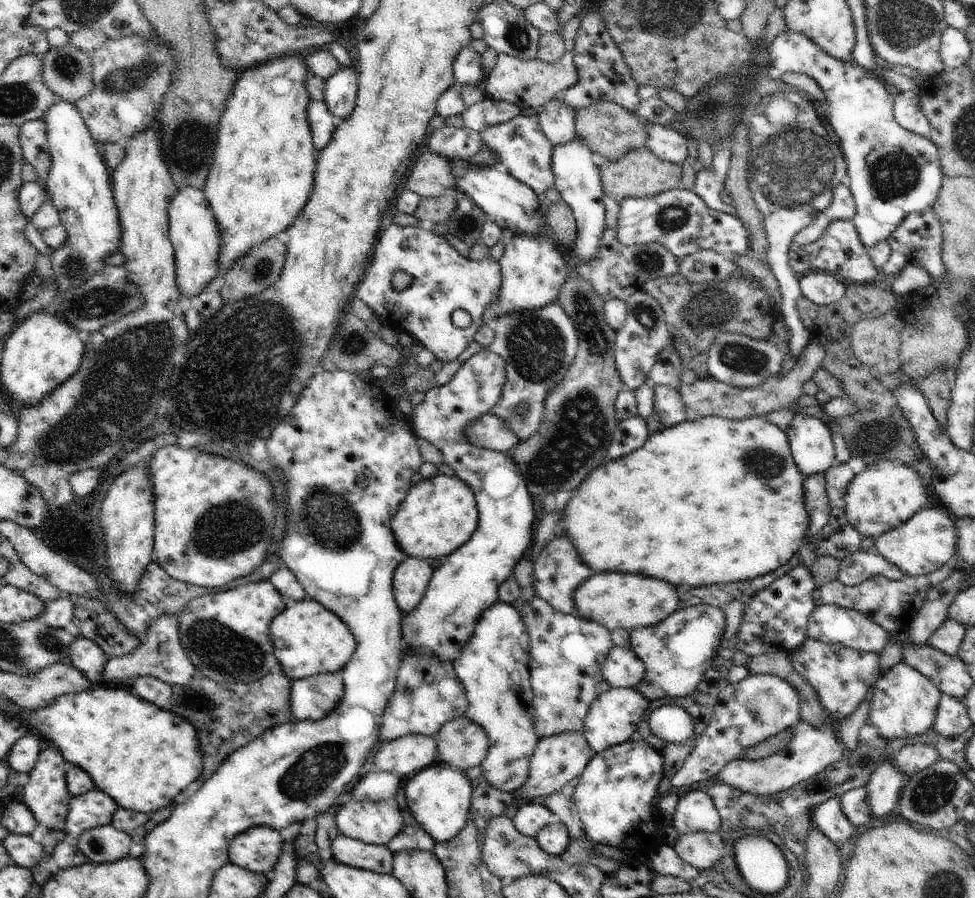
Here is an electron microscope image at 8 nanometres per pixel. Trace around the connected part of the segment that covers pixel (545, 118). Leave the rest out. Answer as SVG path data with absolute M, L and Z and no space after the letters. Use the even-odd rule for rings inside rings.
M556 97L549 100L537 114L542 132L558 147L576 139L575 118L576 111L568 105L563 105Z

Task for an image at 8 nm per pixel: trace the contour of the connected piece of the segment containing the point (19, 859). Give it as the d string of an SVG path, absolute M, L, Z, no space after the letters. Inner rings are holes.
M10 833L1 843L11 856L11 864L32 869L46 860L42 845L31 835Z

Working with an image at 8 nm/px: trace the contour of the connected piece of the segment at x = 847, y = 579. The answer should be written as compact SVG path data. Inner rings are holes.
M860 552L841 560L837 579L847 585L857 585L876 575L884 575L897 581L908 577L904 571L888 562L882 555Z

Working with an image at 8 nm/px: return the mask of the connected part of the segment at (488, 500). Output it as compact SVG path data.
M482 323L475 332L474 341L478 342L485 350L474 354L461 366L453 379L445 385L429 390L425 394L424 401L414 409L409 416L410 426L418 438L428 440L434 444L444 456L444 462L449 464L455 471L456 476L462 479L472 490L479 510L479 519L476 532L468 542L457 548L446 562L439 568L434 569L428 588L420 601L420 604L403 617L401 622L403 646L402 652L412 655L424 655L425 657L436 656L440 661L454 664L460 658L463 648L467 646L475 631L475 624L481 619L483 612L499 601L498 587L512 574L515 566L528 555L534 540L533 498L528 492L527 482L516 463L506 452L491 451L470 445L465 439L463 432L470 421L480 418L498 402L502 387L506 382L506 361L487 348L494 342L495 330Z

